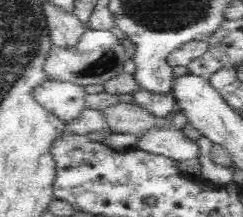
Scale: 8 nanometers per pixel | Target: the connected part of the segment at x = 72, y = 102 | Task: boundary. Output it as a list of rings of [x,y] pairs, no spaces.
[[[46,79],[34,86],[29,95],[64,122],[78,118],[84,110],[84,88],[68,82]]]

